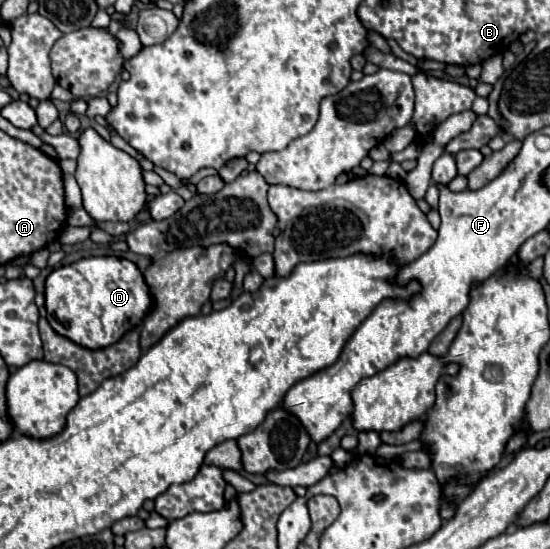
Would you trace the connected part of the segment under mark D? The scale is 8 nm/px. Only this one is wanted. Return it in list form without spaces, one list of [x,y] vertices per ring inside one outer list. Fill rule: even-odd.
[[[89,257],[51,271],[45,281],[45,305],[47,321],[59,335],[95,351],[117,343],[147,317],[147,311],[151,311],[151,291],[147,291],[147,283],[143,283],[143,275],[135,263],[119,257]]]

